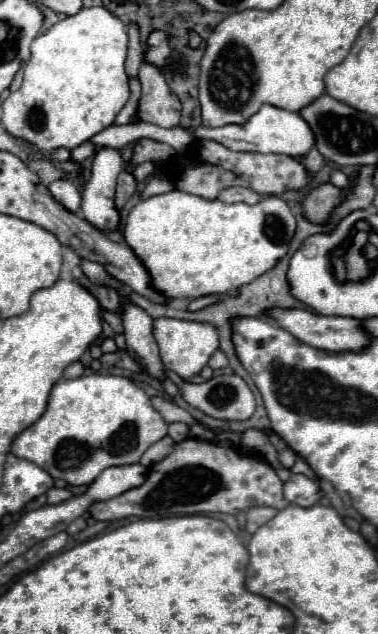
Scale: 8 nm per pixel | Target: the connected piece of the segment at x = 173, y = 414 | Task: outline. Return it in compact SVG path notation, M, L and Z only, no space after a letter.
M154 396L152 398L154 408L158 408L158 412L162 414L162 418L170 424L170 422L184 422L184 424L194 424L196 420L180 406L176 406L172 400L162 398L162 396Z

